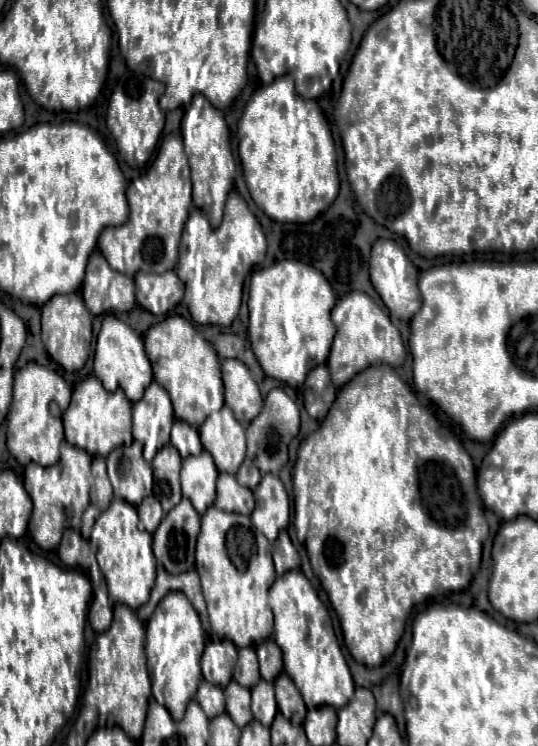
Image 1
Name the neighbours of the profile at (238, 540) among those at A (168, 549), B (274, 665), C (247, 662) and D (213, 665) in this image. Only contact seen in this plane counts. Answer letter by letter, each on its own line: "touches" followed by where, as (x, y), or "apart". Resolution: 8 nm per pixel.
A: touches (196, 541)
B: touches (263, 642)
C: touches (245, 646)
D: touches (229, 641)

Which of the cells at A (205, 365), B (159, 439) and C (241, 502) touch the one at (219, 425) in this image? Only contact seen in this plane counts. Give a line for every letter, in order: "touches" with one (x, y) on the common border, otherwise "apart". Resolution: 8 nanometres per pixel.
A: touches (209, 414)
B: apart
C: touches (227, 472)

